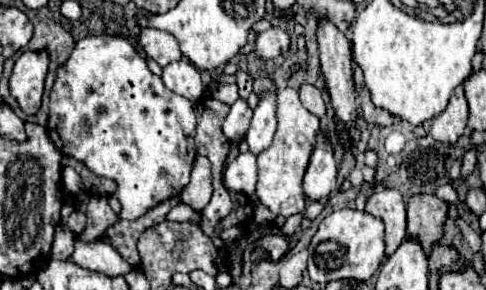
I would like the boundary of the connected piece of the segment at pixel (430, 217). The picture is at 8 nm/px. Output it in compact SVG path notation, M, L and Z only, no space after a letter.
M413 195L407 205L407 237L419 239L425 253L443 237L449 205L437 195Z

